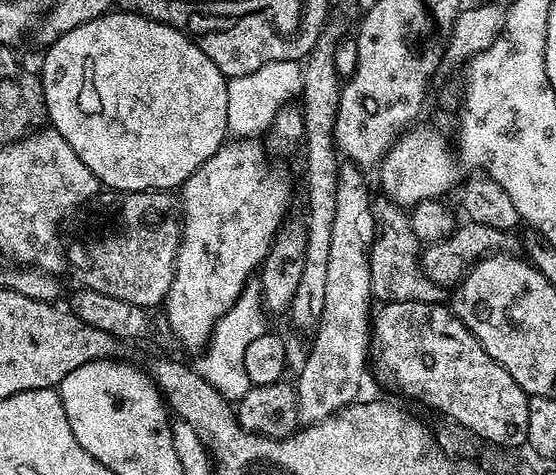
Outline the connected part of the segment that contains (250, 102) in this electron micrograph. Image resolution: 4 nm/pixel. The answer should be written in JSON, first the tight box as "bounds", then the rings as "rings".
{"bounds":[227,60,304,138],"rings":[[[295,60],[267,62],[246,76],[232,77],[227,83],[228,135],[233,138],[257,138],[273,127],[277,113],[302,95],[304,74]]]}

